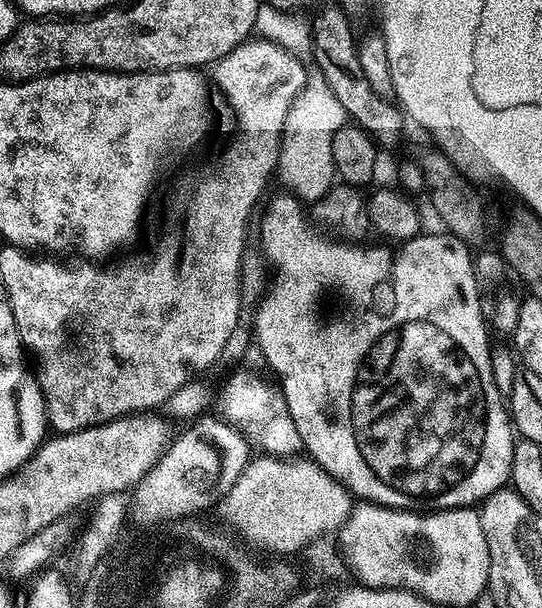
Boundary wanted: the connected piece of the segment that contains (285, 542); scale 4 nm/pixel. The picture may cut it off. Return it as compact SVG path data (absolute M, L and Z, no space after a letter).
M297 457L292 461L288 458L260 458L250 458L243 473L239 473L235 485L231 485L231 489L225 494L223 503L224 506L229 506L228 526L241 523L239 528L245 531L245 534L255 537L256 542L265 548L272 548L273 552L279 550L293 554L309 536L341 522L347 506L355 503L354 496L350 495L346 487L332 479L323 468L308 457Z

